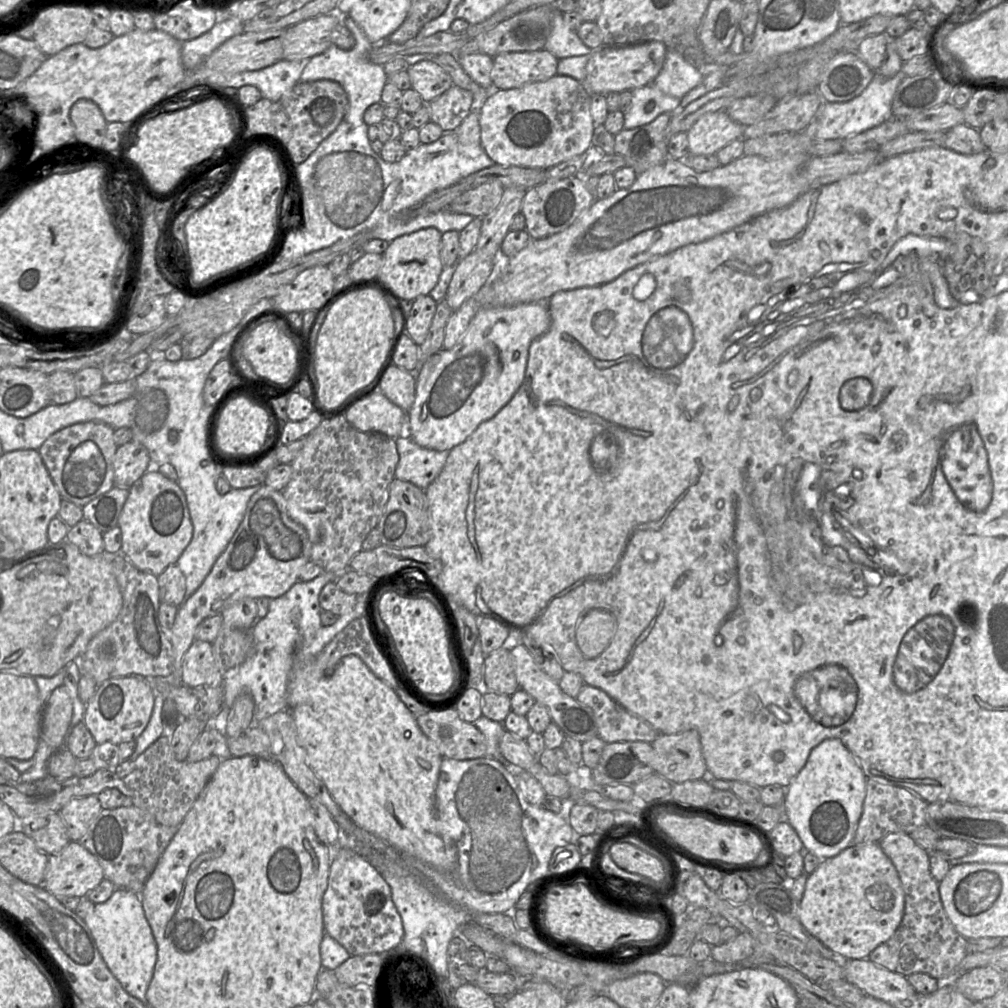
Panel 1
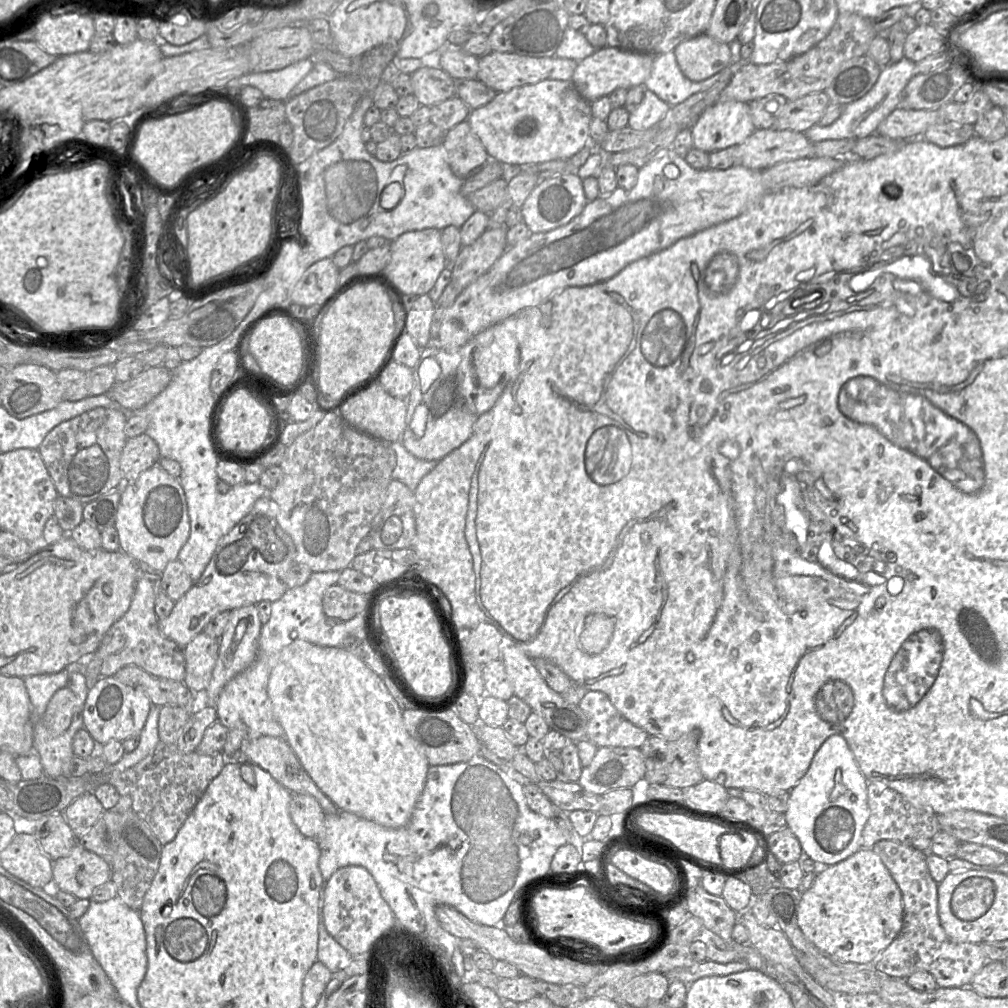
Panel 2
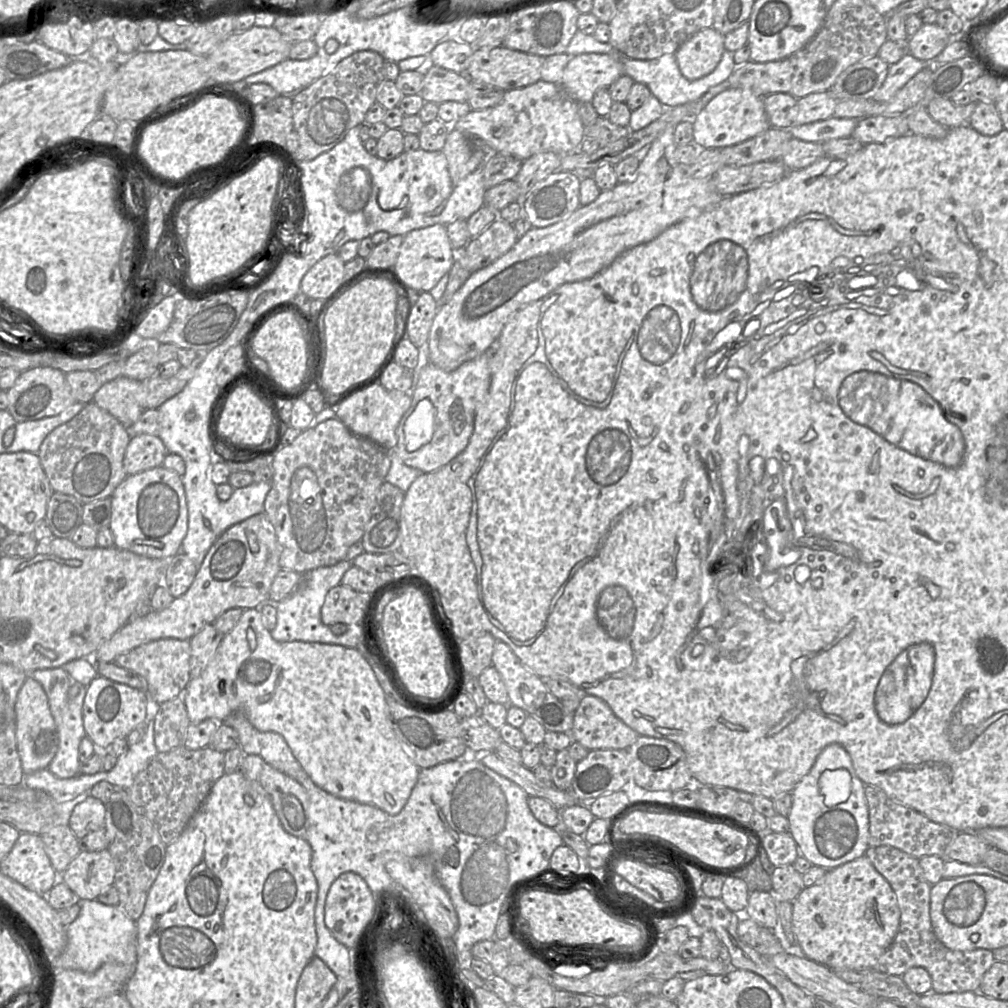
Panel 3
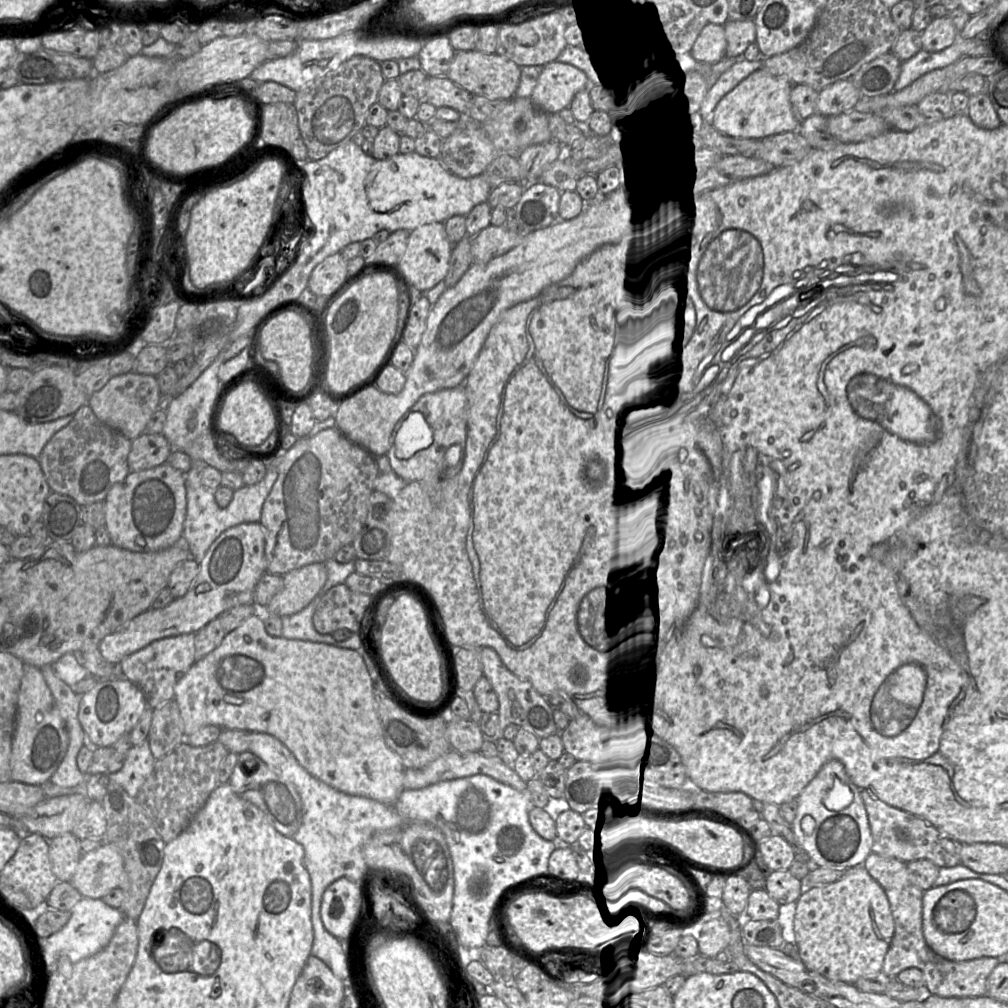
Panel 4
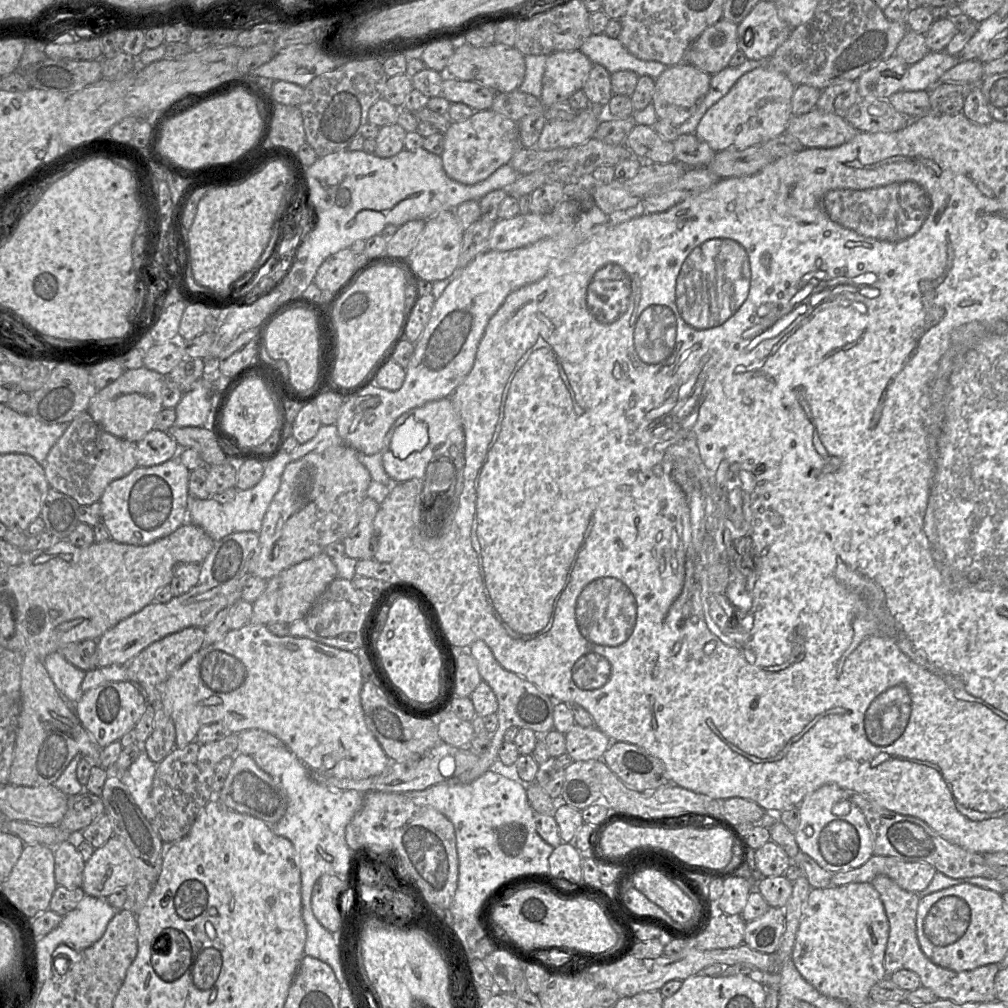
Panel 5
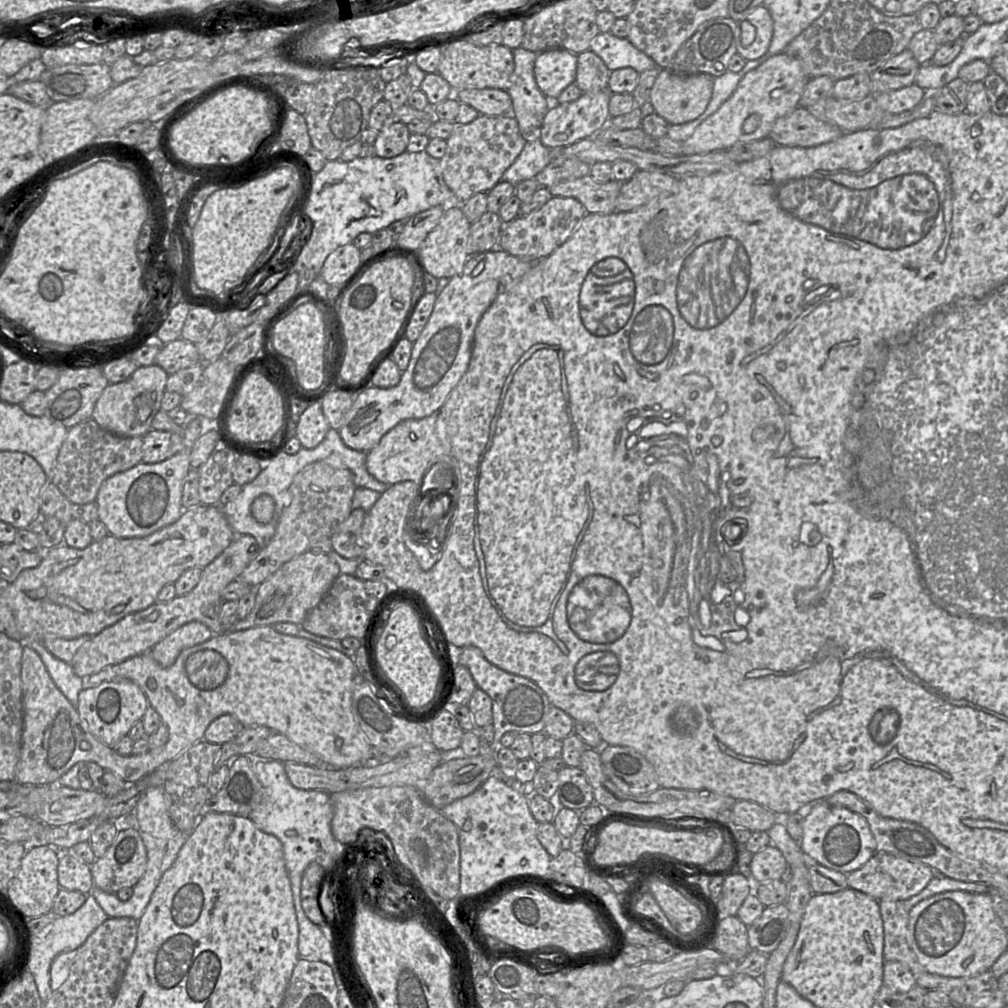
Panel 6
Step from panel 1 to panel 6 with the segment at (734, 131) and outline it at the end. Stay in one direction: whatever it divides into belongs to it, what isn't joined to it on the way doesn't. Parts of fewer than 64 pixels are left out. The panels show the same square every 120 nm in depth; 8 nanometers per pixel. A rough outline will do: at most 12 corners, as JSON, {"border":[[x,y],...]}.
{"border":[[785,52],[747,72],[682,155],[769,137],[808,77]]}

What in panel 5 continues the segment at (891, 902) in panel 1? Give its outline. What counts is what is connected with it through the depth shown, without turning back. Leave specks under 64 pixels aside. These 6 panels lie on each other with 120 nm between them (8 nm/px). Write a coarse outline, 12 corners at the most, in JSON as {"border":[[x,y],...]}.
{"border":[[872,883],[811,888],[791,959],[855,1004],[887,977]]}

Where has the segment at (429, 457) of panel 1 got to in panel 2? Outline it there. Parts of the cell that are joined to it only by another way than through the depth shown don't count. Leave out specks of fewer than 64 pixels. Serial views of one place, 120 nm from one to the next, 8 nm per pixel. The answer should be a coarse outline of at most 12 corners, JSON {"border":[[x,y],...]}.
{"border":[[402,441],[392,443],[391,478],[414,492],[438,461],[414,457]]}

